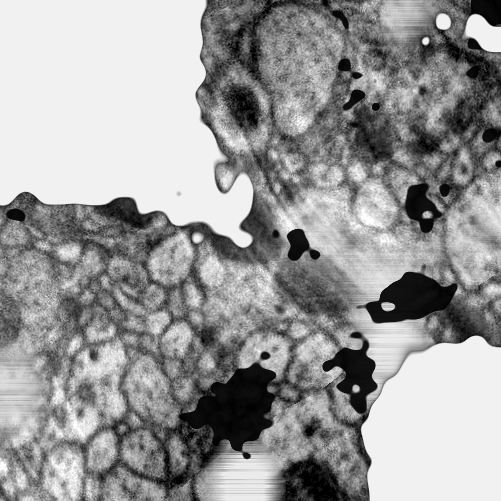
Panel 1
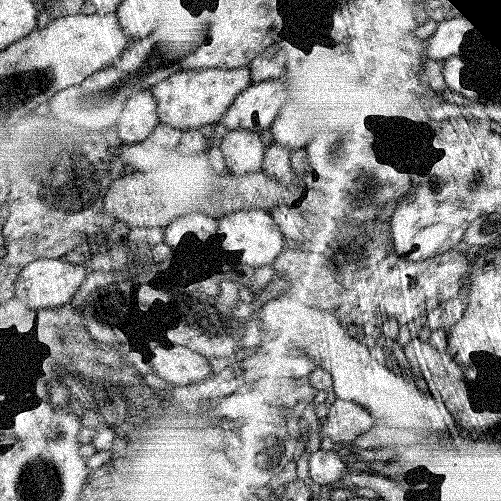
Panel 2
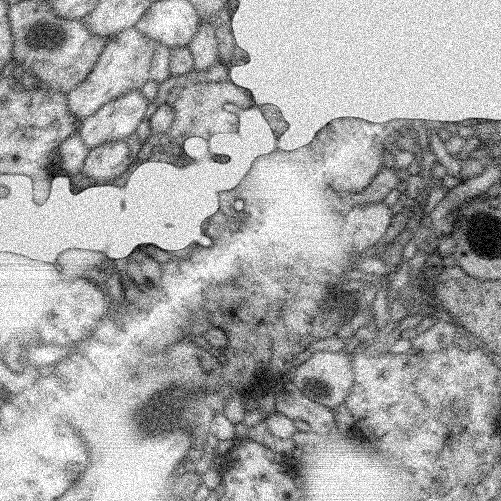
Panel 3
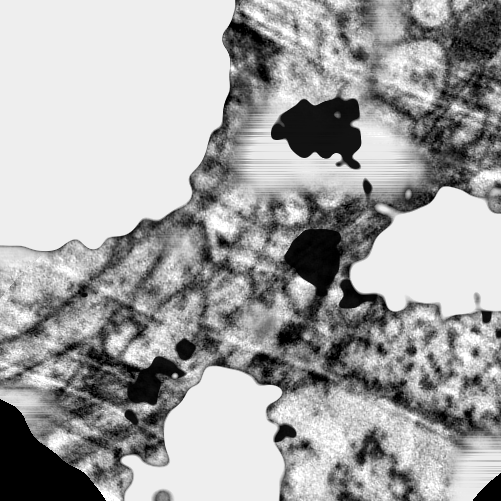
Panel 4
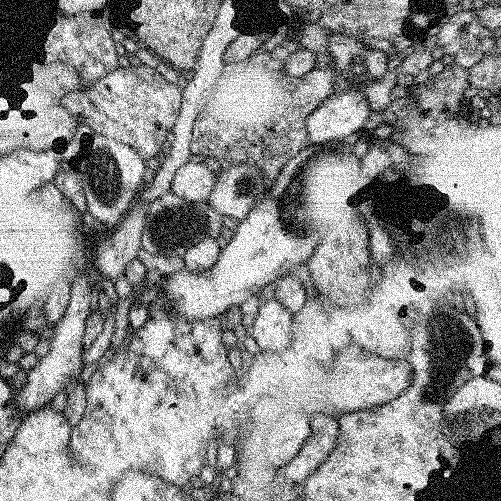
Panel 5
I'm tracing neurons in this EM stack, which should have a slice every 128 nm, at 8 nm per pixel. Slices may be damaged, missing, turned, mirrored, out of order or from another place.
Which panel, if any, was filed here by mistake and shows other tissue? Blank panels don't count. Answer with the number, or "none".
4

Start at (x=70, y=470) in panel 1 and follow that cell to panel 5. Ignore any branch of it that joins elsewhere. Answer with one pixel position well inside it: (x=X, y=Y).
(x=382, y=336)

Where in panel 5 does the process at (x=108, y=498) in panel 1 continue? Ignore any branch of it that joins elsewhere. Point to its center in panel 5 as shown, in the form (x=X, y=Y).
(x=367, y=379)

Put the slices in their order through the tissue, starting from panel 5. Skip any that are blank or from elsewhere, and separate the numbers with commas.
5, 2, 3, 1

